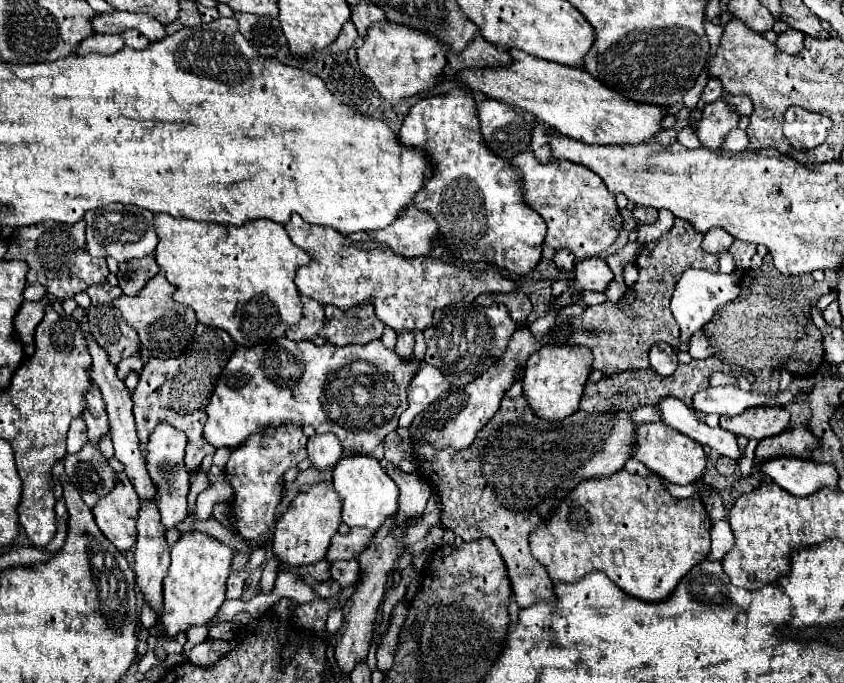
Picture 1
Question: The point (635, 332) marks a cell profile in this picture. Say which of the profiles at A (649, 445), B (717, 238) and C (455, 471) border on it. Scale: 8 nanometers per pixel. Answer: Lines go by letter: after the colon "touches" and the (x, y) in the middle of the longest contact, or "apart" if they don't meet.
A: apart
B: touches (705, 249)
C: touches (627, 369)

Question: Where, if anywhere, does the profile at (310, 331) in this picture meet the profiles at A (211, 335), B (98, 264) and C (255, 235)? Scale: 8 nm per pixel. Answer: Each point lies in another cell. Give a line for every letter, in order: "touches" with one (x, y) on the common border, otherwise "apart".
A: apart
B: apart
C: touches (300, 319)

